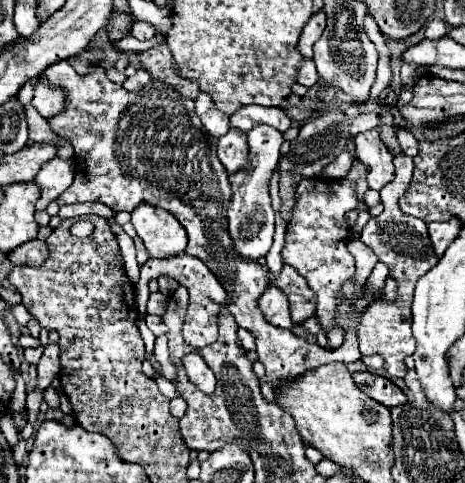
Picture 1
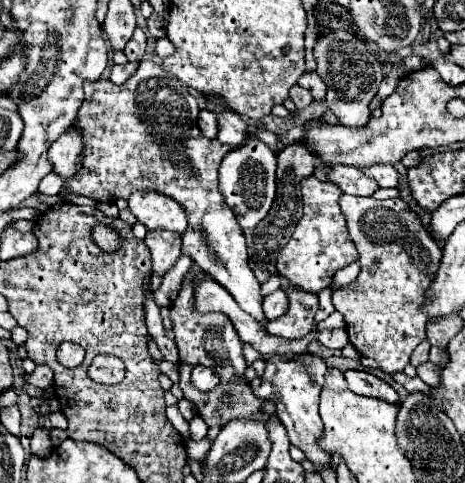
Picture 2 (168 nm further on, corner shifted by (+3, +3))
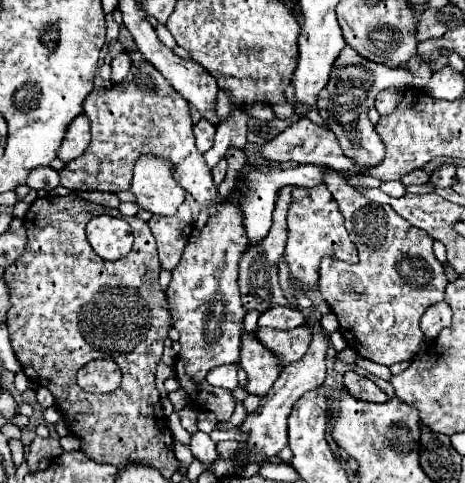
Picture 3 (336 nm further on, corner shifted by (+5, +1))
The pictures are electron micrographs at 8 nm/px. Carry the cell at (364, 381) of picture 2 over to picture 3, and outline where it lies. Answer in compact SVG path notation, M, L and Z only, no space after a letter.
M353 371L345 373L345 389L361 401L371 401L371 403L385 403L389 397L367 377L361 377Z

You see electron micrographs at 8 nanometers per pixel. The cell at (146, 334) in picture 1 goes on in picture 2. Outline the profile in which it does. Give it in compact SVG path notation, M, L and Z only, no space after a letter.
M155 360L159 370L161 373L167 375L173 383L178 383L179 373L178 373L178 365L173 364L168 361L157 361Z

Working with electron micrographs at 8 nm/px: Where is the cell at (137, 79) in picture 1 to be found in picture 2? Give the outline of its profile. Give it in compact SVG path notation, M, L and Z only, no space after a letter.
M127 63L127 65L113 65L113 73L111 73L111 81L115 85L123 85L131 75L135 75L135 71L139 69L139 63Z

